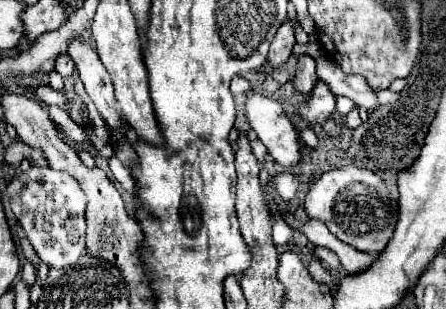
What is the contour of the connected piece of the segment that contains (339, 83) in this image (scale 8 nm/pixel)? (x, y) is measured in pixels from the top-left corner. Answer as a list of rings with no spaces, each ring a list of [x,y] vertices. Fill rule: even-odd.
[[[327,57],[317,59],[317,75],[323,83],[331,87],[335,95],[349,97],[357,107],[363,109],[379,109],[379,101],[375,97],[375,91],[367,85],[367,81],[359,75],[347,75],[343,73],[335,63],[331,63]]]

